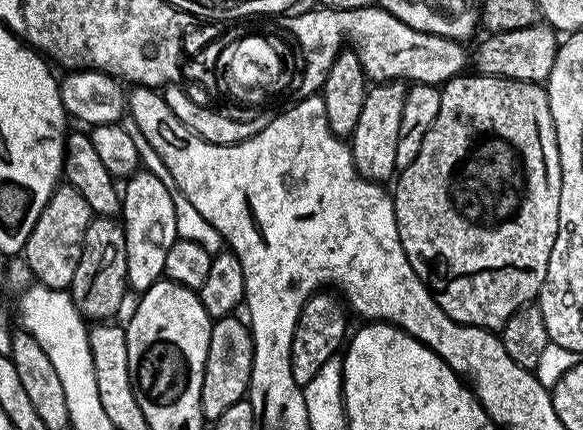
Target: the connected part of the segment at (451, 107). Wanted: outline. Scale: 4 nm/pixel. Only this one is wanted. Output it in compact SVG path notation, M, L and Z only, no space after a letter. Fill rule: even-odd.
M470 75L454 76L441 85L442 97L436 122L432 122L428 134L424 134L424 142L420 142L420 154L416 154L416 158L412 158L407 168L397 173L396 183L393 185L395 188L392 188L392 199L400 246L404 246L404 254L412 270L421 280L425 280L426 287L434 296L440 310L444 310L444 314L448 314L448 318L452 318L457 324L501 330L504 322L508 322L508 318L512 318L516 310L537 301L538 291L544 286L548 258L556 242L560 218L560 150L556 142L556 126L552 122L546 90L542 84L530 84L526 80L509 80L499 76Z

